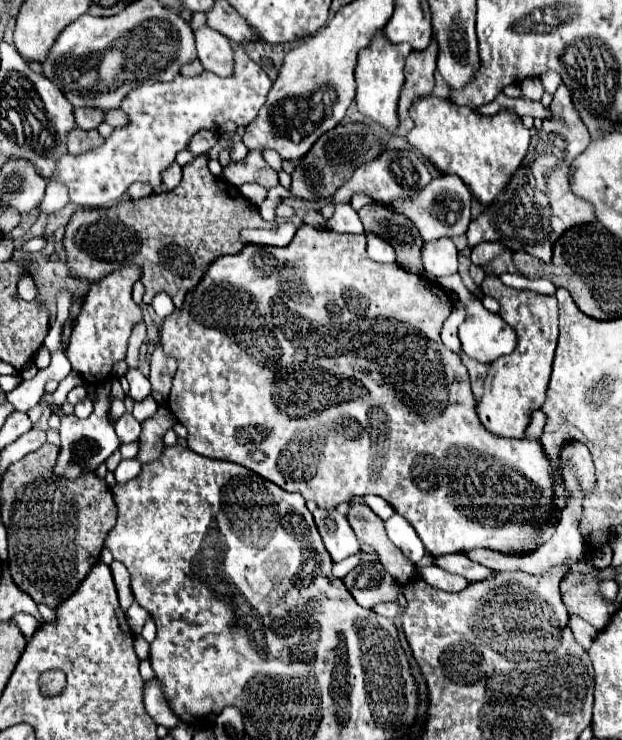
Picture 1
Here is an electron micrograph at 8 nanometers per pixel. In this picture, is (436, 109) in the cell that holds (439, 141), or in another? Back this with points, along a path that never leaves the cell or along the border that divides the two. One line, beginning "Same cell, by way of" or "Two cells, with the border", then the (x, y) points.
Same cell, by way of (438, 136)

